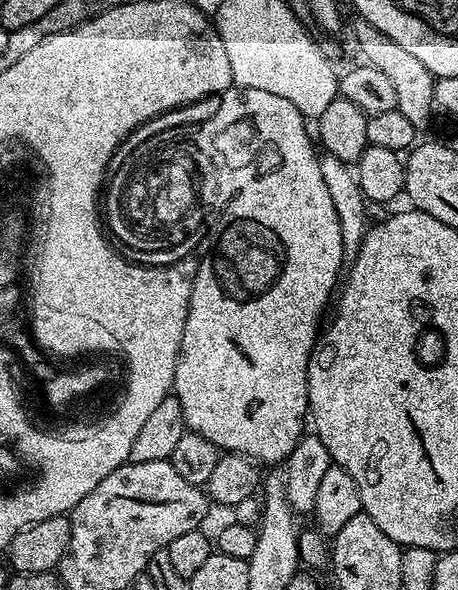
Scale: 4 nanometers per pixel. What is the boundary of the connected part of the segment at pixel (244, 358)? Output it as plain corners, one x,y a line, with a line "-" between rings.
229,89
220,95
220,108
218,113
214,113
206,120
205,123
199,124
200,135
198,136
198,151
200,155
210,164
212,175
214,177
222,177
224,185
229,187
231,191
236,191
240,194
240,199
236,199
236,203
231,203
226,209
226,213
222,213
219,221
220,236
216,239
216,244
212,247
212,252
203,260
202,258
196,265
196,276
192,279
192,292
190,293
190,305
186,313
186,325
184,326
184,336
180,342
180,356
176,362
176,372
174,373
174,381
172,382
172,390
178,397
178,401
182,405
182,417
184,418
184,425
187,430
198,433
202,437
206,437
206,441
210,441
217,449
224,453
231,453
234,455
247,455
249,459
255,461
257,464
272,463
268,465
280,465
287,460
288,455
298,445
301,435
306,431
306,420
309,418
308,414
308,362
310,361
310,353
312,346
316,344
318,338
318,328
321,326
320,318
324,315
324,310
328,307
328,298
333,295
337,290
338,284
341,282
342,275
340,271
340,263
342,264
342,248
340,246
340,226
338,225
338,213
332,211
332,202
330,201
330,189
324,187
322,181
322,173
318,169
318,151
315,146
308,147
308,131
310,135
310,127
307,122
302,121
300,110
290,105
290,101
286,101
282,97
276,96
274,93
266,93
265,91
250,91
247,89

